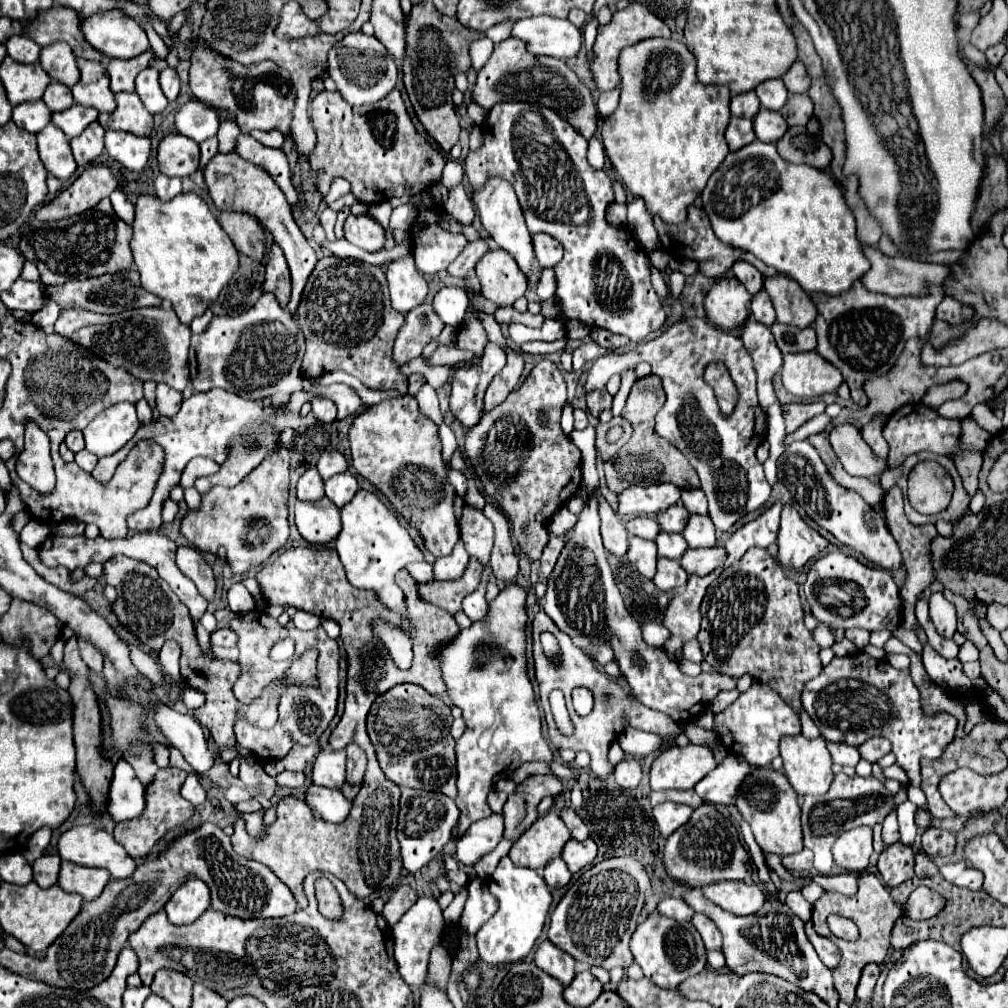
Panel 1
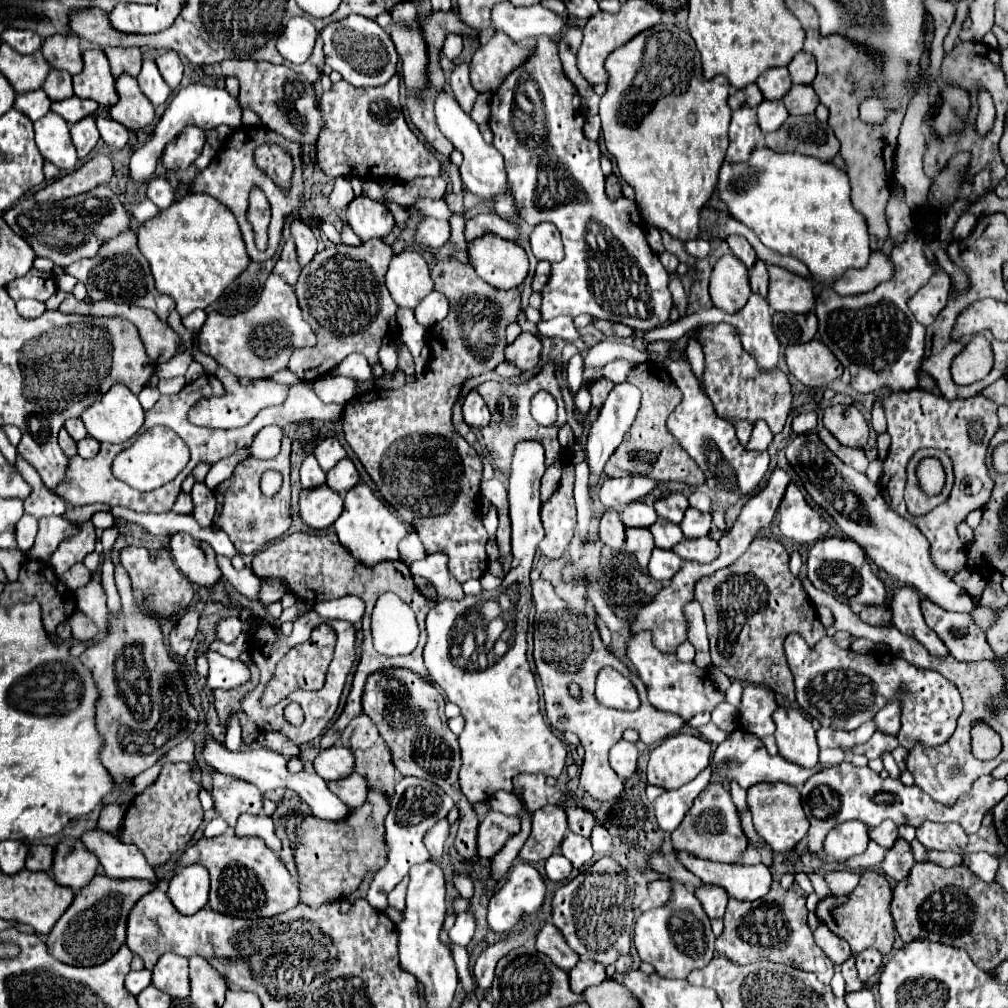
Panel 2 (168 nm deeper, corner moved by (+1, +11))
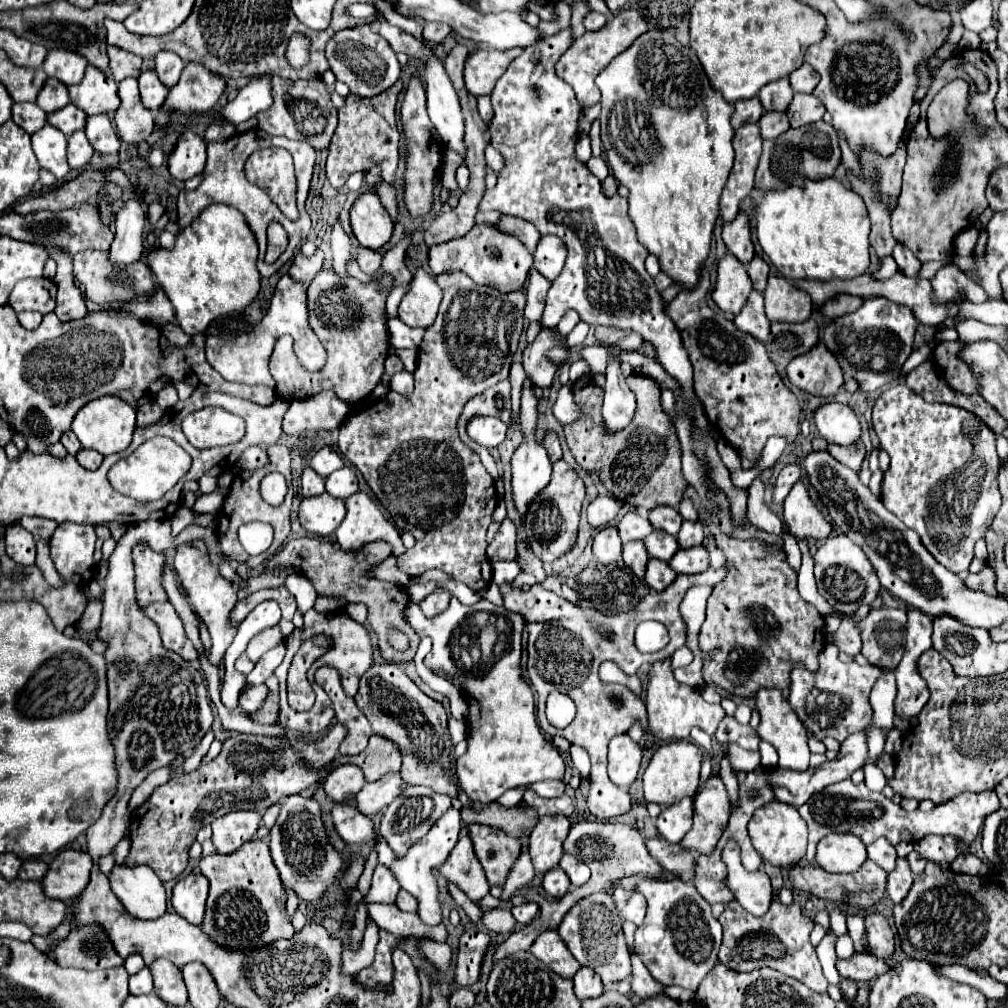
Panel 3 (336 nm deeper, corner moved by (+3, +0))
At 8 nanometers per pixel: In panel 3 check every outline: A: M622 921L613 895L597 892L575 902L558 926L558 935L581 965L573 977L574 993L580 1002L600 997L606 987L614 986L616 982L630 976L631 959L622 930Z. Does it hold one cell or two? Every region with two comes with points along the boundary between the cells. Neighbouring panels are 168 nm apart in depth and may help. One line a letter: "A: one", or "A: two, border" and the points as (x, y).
A: two, border (581, 966), (591, 968), (600, 977), (605, 987)

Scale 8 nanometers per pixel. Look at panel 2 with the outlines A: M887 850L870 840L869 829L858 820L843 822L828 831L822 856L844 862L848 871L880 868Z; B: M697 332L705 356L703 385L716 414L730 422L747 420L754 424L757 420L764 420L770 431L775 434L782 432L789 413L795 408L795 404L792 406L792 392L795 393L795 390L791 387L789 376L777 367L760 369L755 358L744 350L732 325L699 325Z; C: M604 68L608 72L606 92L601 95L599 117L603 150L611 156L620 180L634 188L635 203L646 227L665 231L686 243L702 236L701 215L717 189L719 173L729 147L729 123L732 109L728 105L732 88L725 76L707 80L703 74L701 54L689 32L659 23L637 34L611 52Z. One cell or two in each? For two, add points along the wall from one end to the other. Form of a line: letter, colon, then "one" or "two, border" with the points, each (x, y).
A: two, border (871, 841), (861, 853), (848, 858), (844, 862)
B: one
C: one

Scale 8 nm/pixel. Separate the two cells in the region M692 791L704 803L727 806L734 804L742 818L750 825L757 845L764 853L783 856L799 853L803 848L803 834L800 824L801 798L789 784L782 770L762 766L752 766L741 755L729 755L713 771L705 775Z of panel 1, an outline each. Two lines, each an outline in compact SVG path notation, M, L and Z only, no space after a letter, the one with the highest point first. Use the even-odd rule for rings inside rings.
M729 752L724 761L705 775L692 791L704 803L712 803L712 805L720 803L725 806L734 804L742 781L754 768L741 755Z
M756 766L744 778L738 789L734 806L750 825L757 845L764 853L783 856L799 853L803 848L803 834L800 824L801 798L789 784L782 770Z

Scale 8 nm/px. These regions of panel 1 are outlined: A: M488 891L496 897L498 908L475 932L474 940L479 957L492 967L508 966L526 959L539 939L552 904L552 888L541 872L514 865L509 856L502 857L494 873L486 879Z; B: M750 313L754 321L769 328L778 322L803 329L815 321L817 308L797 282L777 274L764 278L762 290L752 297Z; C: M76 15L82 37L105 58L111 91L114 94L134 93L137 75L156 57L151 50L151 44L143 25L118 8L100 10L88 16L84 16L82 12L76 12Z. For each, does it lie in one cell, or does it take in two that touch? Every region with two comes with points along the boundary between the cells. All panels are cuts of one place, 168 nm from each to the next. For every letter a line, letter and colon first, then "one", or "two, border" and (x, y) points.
A: one
B: two, border (762, 290), (771, 301), (776, 321)
C: two, border (150, 50), (146, 50), (131, 58), (110, 58), (105, 61)

